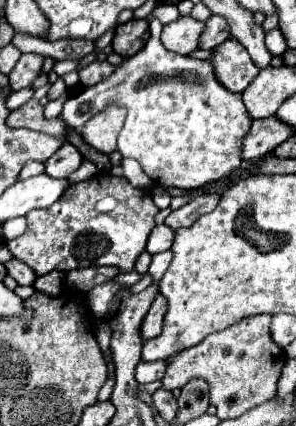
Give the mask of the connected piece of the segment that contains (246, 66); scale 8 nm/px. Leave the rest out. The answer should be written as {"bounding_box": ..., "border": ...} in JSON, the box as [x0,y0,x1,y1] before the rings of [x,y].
{"bounding_box":[209,39,259,93],"border":[[[227,39],[213,49],[209,59],[213,63],[217,79],[225,89],[233,93],[243,93],[253,77],[259,73],[257,65],[251,61],[249,53],[237,39]]]}

